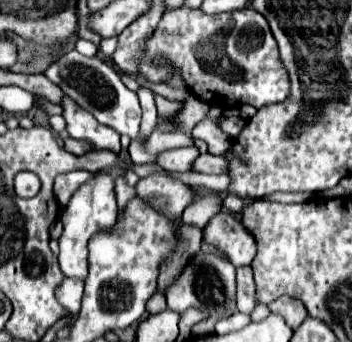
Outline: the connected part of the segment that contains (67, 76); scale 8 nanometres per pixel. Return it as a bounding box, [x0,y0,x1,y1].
[45,50,143,142]

